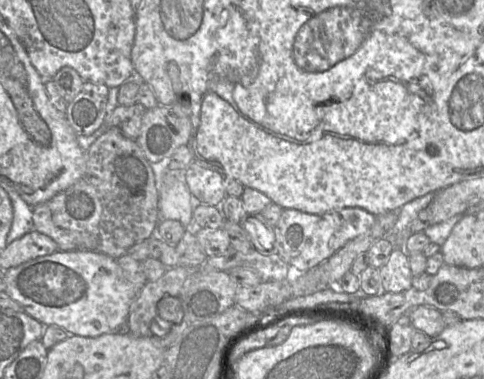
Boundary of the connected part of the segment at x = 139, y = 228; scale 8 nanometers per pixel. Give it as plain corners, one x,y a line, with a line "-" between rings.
107,129
85,152
85,170
82,176
71,186
63,191
60,191
50,200
38,204
32,208
34,229
46,236
49,236
55,241
58,250
75,251
75,250
90,250
105,254
113,259
120,258
125,255
127,250
133,245
140,243
152,236
154,229
160,221
158,210
158,190
156,188
156,175
159,166
154,166
146,159
138,142
129,139
121,134
117,129

